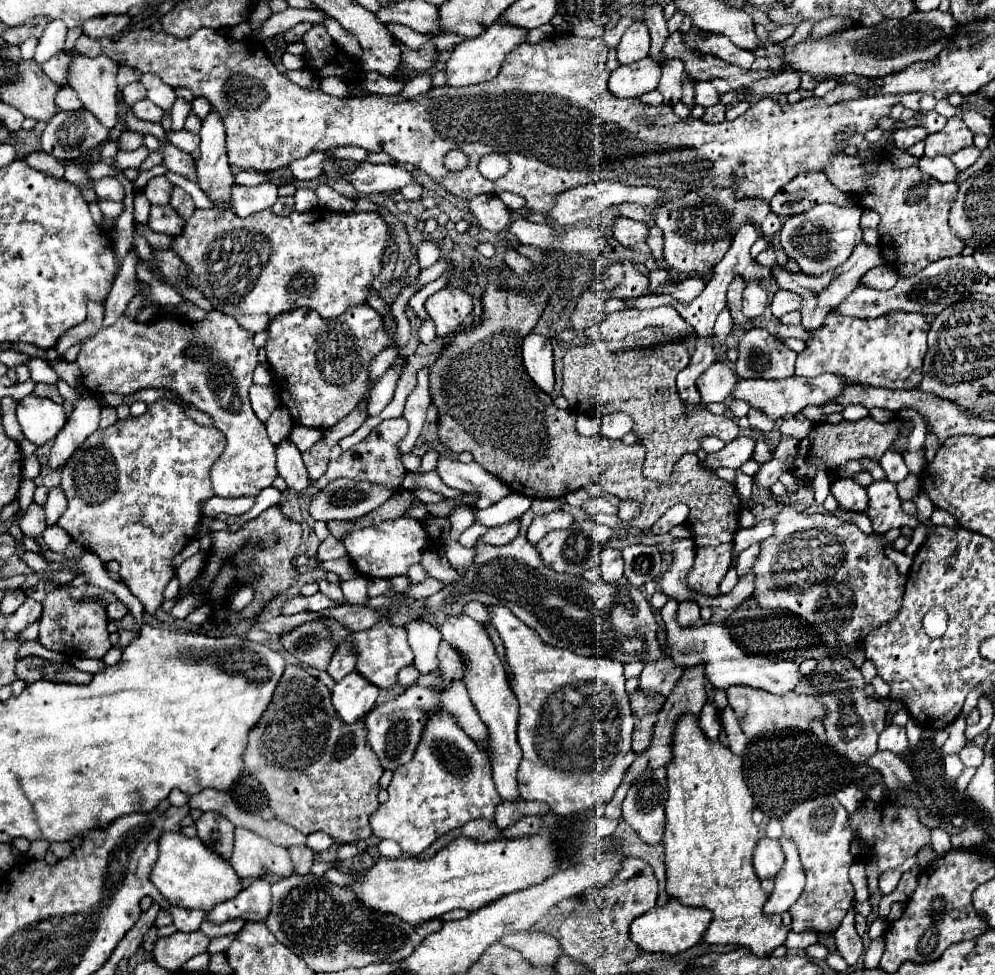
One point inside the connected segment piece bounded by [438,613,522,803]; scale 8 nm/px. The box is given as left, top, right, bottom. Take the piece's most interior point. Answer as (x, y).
(484, 674)

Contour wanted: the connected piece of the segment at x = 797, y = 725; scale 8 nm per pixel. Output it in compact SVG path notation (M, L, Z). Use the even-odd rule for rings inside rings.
M732 685L726 689L728 703L734 709L740 727L744 735L756 737L762 733L774 733L774 731L812 731L812 721L814 719L824 719L826 717L826 705L822 705L818 699L812 695L798 695L798 693L788 693L788 695L772 695L764 693L762 689L752 689L744 685Z

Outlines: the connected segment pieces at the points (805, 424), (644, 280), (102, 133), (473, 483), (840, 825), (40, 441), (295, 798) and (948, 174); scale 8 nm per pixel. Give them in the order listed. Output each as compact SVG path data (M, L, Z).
M784 419L780 423L780 433L786 435L786 437L794 437L794 439L800 439L800 437L806 437L808 435L808 429L812 429L812 421L804 419L804 421L798 421L798 419Z
M631 260L622 261L624 265L624 281L614 289L614 297L618 299L630 299L630 297L640 297L648 293L648 277L642 275L637 264Z
M88 109L60 111L42 133L42 151L56 159L76 159L84 151L104 143L110 131Z
M440 457L436 471L440 473L442 481L448 487L460 489L464 493L476 493L478 495L478 501L476 501L478 509L490 507L510 493L510 487L504 481L490 475L478 463L474 469L474 463L460 463L456 459Z
M822 795L794 807L784 817L782 827L784 835L798 845L806 873L806 887L802 895L796 899L796 903L790 907L792 931L794 933L810 931L824 935L834 933L840 927L854 899L854 887L848 879L848 869L852 865L850 815L834 795Z
M28 395L18 401L16 415L24 437L36 445L44 445L46 441L54 439L68 419L68 413L62 405L54 403L48 397L36 395Z
M296 665L286 667L280 685L276 687L274 699L268 705L260 725L250 733L244 763L246 771L254 775L268 791L270 807L278 821L296 827L304 835L324 831L332 835L338 843L352 843L368 839L372 835L368 819L380 805L378 781L384 769L378 763L378 757L372 753L372 749L368 749L364 721L356 721L356 725L340 721L338 713L330 703L328 687L316 677L312 677L306 669Z
M920 157L918 165L920 169L924 169L924 173L936 177L942 183L954 183L960 175L960 171L954 167L954 163L948 157L934 157L934 159Z

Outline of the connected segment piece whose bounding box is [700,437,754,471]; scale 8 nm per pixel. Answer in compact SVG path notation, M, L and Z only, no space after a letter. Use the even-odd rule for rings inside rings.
M738 437L734 441L730 441L722 451L718 453L710 453L706 455L702 463L702 467L706 469L720 469L720 467L730 467L730 469L738 469L742 463L746 463L750 459L754 451L754 441L750 437Z

